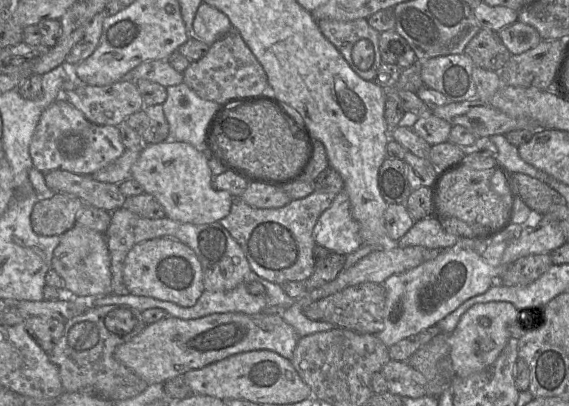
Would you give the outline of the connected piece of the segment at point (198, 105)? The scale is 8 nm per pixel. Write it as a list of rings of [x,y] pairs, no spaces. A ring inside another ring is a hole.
[[[184,82],[166,87],[167,99],[162,104],[164,115],[169,125],[168,137],[164,142],[186,142],[204,152],[203,140],[207,123],[217,108],[218,103],[200,98]]]

